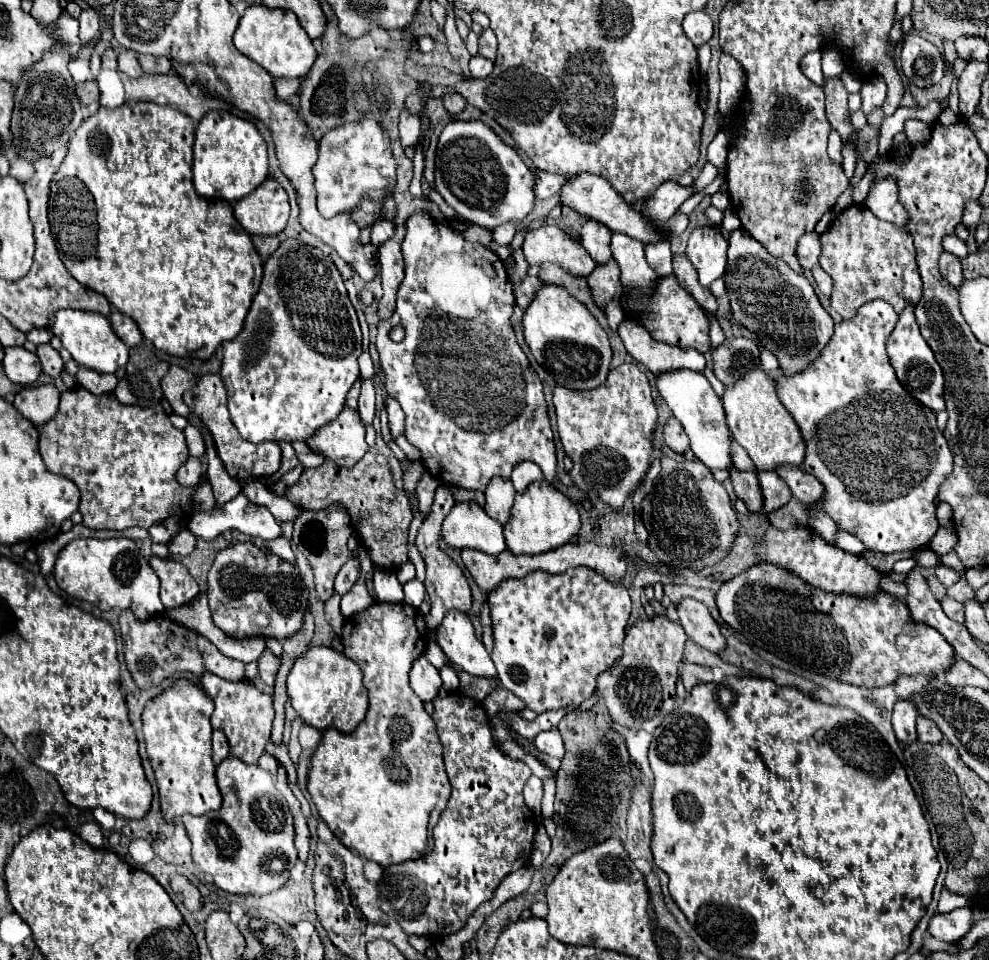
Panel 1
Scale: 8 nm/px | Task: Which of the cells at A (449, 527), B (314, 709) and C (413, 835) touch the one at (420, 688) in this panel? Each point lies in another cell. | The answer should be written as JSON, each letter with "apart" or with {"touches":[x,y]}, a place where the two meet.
{"A":"apart","B":"apart","C":{"touches":[409,682]}}

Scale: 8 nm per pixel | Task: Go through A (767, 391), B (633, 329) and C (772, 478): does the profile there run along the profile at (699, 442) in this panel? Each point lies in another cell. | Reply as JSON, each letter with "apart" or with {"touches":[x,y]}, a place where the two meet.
{"A":{"touches":[725,416]},"B":{"touches":[679,368]},"C":"apart"}

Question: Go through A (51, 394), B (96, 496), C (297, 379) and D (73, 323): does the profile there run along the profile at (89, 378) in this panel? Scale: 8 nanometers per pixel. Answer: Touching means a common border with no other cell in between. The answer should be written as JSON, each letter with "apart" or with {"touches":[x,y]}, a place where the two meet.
{"A":"apart","B":{"touches":[93,392]},"C":"apart","D":{"touches":[95,370]}}

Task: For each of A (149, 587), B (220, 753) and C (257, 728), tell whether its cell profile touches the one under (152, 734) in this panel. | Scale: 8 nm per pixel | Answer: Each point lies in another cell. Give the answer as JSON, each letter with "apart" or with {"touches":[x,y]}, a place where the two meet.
{"A":"apart","B":{"touches":[211,749]},"C":{"touches":[212,706]}}

